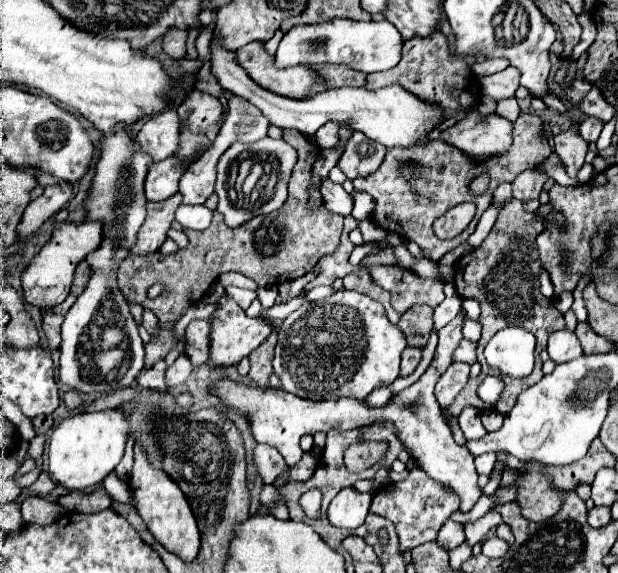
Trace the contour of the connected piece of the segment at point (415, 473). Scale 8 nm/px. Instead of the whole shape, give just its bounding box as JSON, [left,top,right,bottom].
[370,469,460,555]

